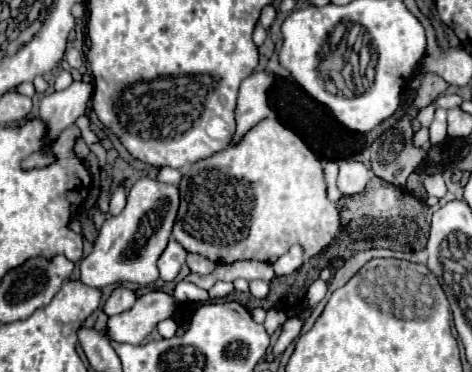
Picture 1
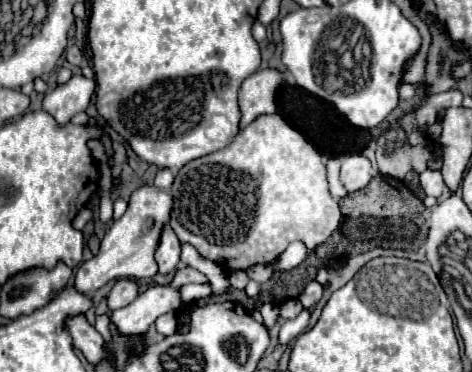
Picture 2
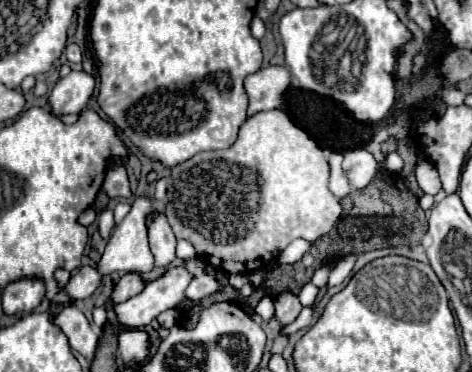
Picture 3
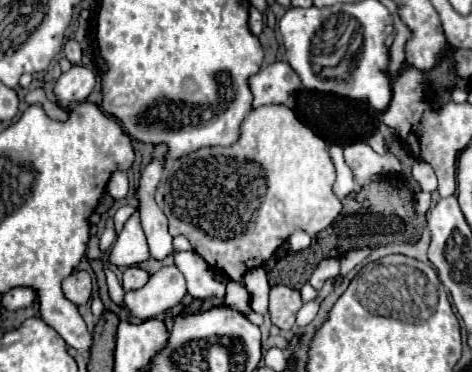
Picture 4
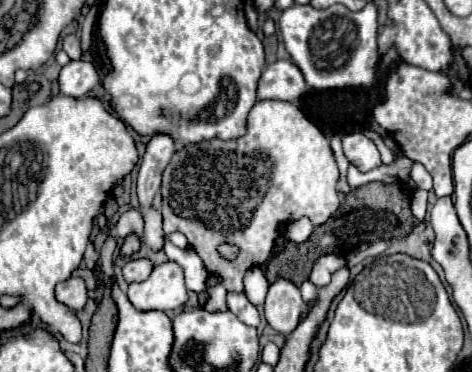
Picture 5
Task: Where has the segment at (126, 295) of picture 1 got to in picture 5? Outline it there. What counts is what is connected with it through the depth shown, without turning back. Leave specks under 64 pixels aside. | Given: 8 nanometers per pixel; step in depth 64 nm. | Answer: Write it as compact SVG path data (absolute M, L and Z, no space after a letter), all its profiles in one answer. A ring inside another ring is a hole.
M138 258L138 260L128 260L122 268L122 274L126 278L126 282L142 282L150 276L154 264L150 258Z

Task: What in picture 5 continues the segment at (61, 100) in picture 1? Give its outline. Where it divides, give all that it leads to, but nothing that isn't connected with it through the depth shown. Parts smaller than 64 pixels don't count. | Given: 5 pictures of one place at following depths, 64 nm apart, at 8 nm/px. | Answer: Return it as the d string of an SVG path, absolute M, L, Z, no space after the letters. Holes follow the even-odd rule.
M70 60L66 66L62 66L58 82L60 82L62 94L80 98L80 96L86 96L100 82L100 76L92 62Z

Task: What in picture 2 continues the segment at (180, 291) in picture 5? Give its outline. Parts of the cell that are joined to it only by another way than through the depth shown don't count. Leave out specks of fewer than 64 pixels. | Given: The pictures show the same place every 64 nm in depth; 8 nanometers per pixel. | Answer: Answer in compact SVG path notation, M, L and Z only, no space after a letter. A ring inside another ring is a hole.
M186 266L174 272L172 282L154 284L144 290L134 302L124 308L118 308L110 314L110 320L118 326L118 332L124 336L144 336L148 326L166 312L176 312L182 304L180 288L190 282L206 282L208 278L198 270Z

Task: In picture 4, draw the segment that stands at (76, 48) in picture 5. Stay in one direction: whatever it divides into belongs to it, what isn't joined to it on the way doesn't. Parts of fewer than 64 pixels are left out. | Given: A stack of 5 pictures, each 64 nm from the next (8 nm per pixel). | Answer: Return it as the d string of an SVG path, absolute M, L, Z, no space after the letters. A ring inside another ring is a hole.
M74 38L64 44L64 54L72 64L80 64L80 44Z

